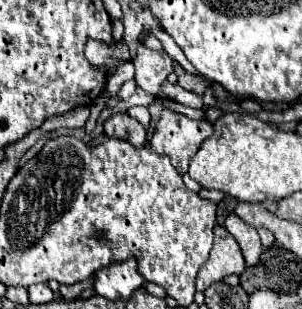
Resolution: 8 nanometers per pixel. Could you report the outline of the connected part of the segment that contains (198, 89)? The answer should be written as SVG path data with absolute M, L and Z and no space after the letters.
M175 64L175 74L177 74L177 84L189 92L195 92L195 94L203 94L203 90L209 86L209 82L205 78L199 78L199 76L189 76L179 64Z

